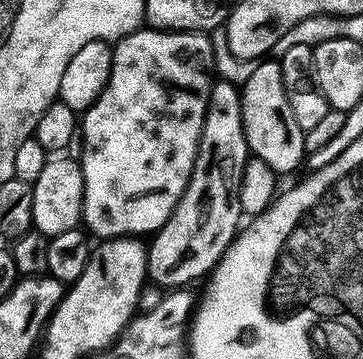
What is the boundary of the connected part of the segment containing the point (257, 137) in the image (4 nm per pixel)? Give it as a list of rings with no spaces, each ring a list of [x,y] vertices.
[[[264,58],[253,67],[250,78],[240,88],[242,102],[242,126],[246,134],[248,151],[255,159],[266,162],[277,174],[292,172],[300,163],[305,163],[305,129],[298,126],[298,118],[288,97],[284,84],[284,70],[279,59]]]

